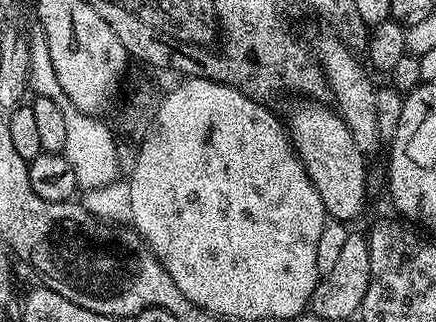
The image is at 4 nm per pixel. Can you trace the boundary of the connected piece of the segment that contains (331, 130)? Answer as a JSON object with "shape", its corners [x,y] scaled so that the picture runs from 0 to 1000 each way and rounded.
{"shape":[[[693,314],[661,366],[661,416],[674,469],[693,497],[697,525],[743,624],[748,665],[766,686],[805,686],[830,655],[839,630],[839,506],[842,484],[817,463],[807,413],[773,342],[755,345],[739,314]]]}

